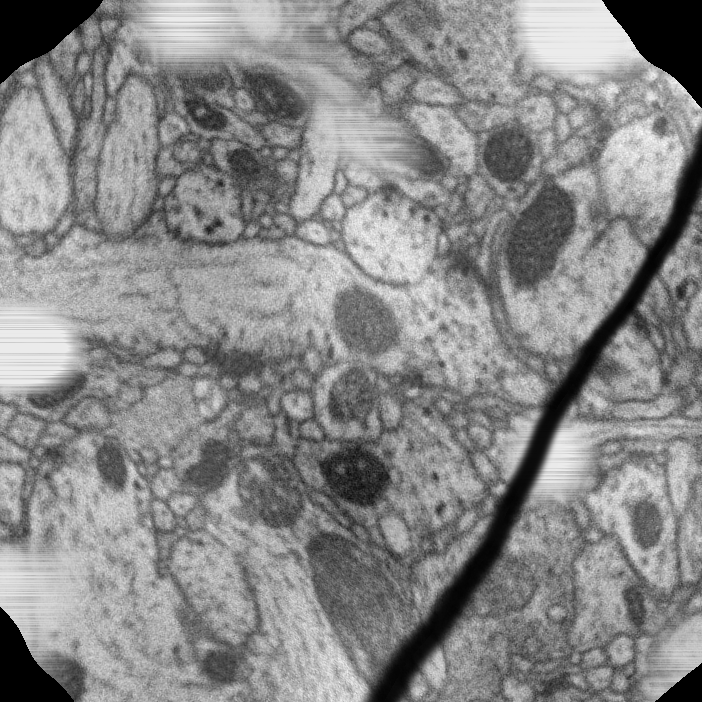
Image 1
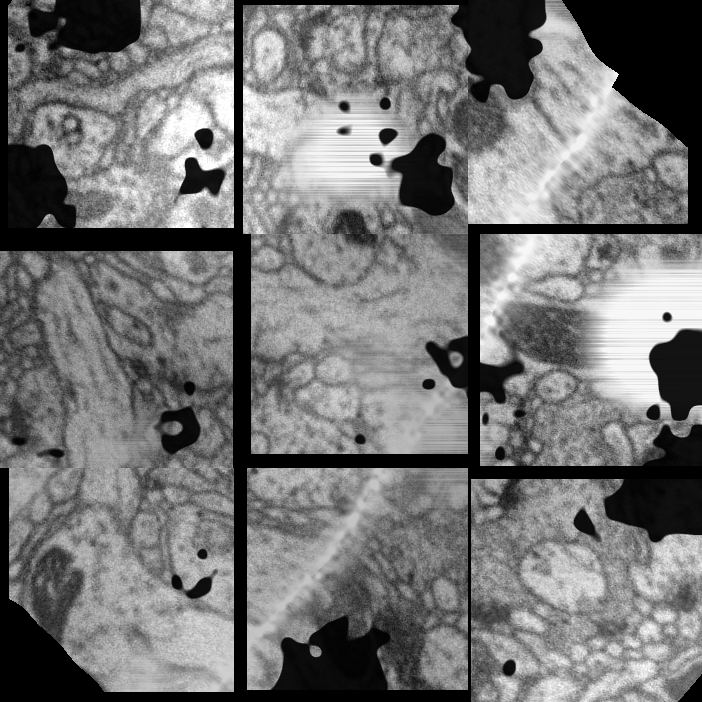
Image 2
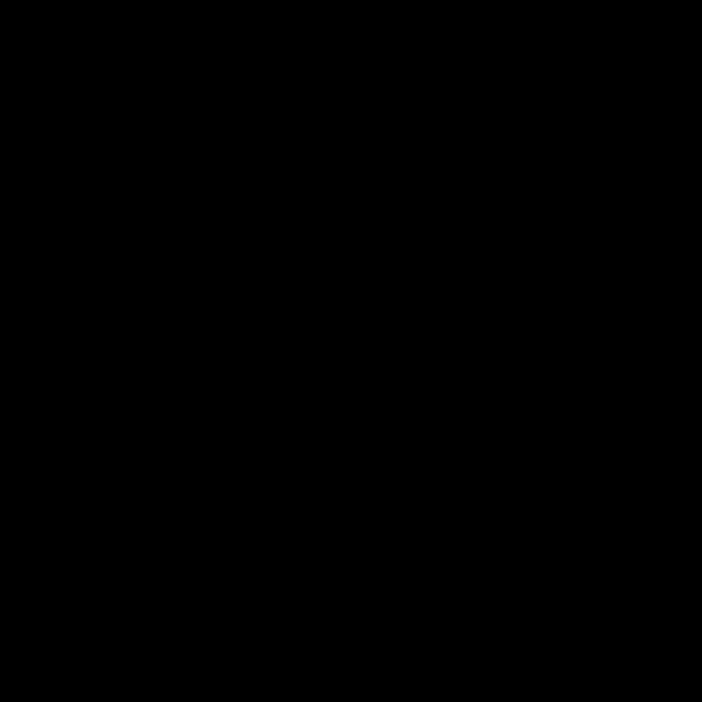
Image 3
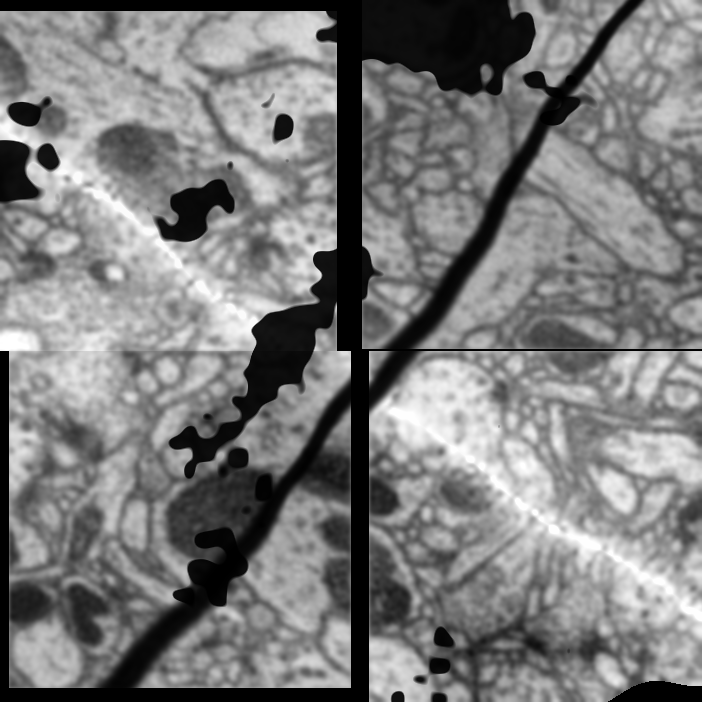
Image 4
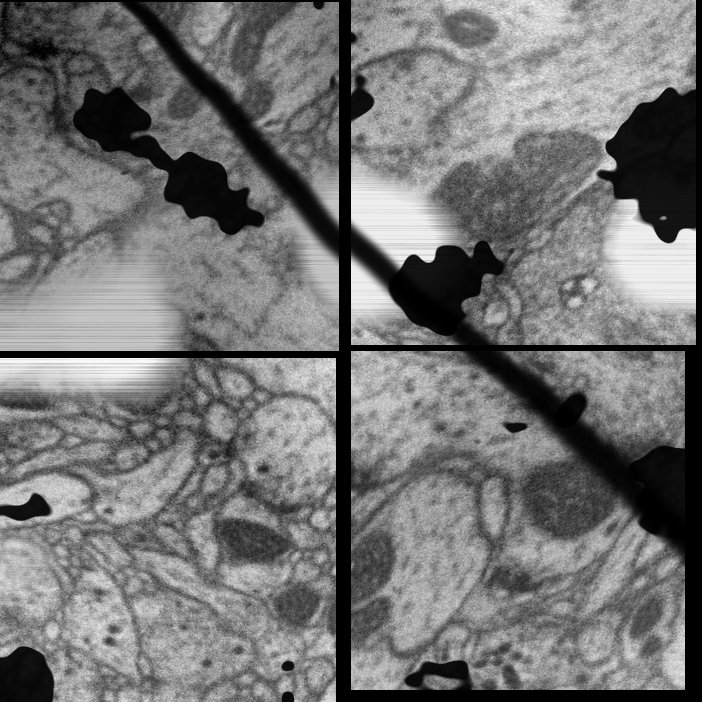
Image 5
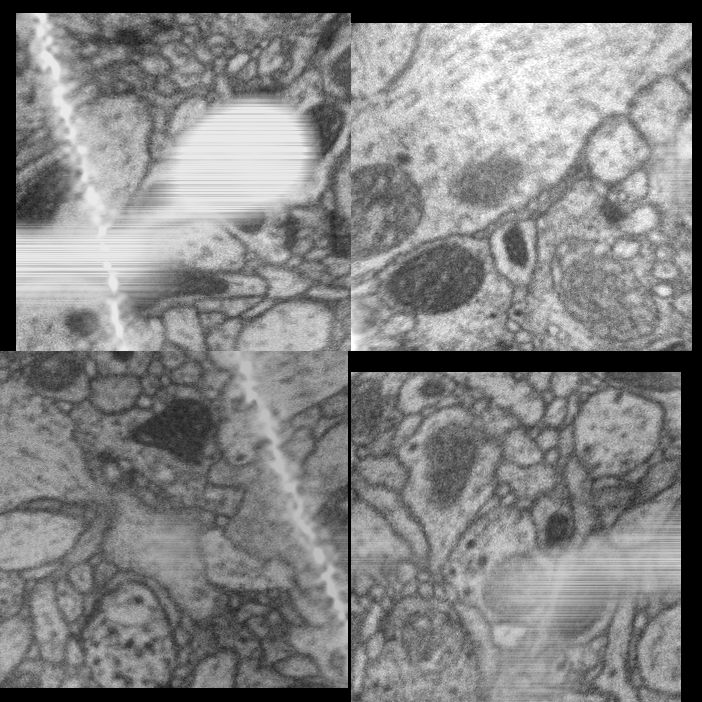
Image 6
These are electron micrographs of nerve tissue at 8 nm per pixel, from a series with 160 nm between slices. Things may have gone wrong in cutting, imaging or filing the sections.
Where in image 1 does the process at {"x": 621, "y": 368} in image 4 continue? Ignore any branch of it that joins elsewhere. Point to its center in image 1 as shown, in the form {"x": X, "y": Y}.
{"x": 175, "y": 160}

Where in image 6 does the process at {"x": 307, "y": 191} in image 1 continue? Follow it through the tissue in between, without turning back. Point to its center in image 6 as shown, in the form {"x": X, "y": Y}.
{"x": 213, "y": 681}

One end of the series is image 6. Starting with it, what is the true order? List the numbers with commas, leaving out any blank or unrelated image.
6, 1, 5, 4, 2

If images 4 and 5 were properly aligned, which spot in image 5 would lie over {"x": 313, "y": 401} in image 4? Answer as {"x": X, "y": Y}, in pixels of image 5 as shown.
{"x": 438, "y": 400}

